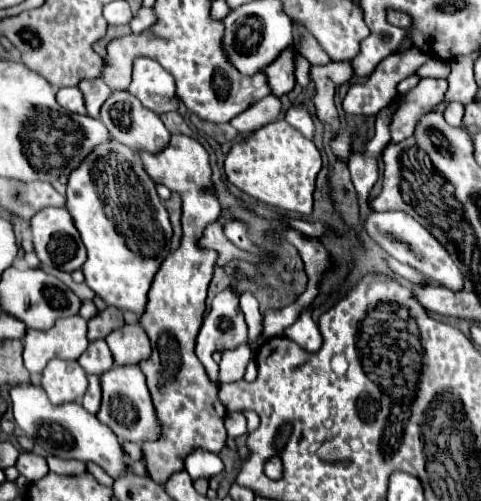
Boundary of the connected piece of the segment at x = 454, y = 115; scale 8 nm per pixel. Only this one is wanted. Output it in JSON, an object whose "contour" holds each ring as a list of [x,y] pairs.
{"contour":[[[453,103],[447,107],[447,111],[443,113],[445,121],[453,127],[461,127],[461,119],[463,119],[463,105],[461,103]]]}

